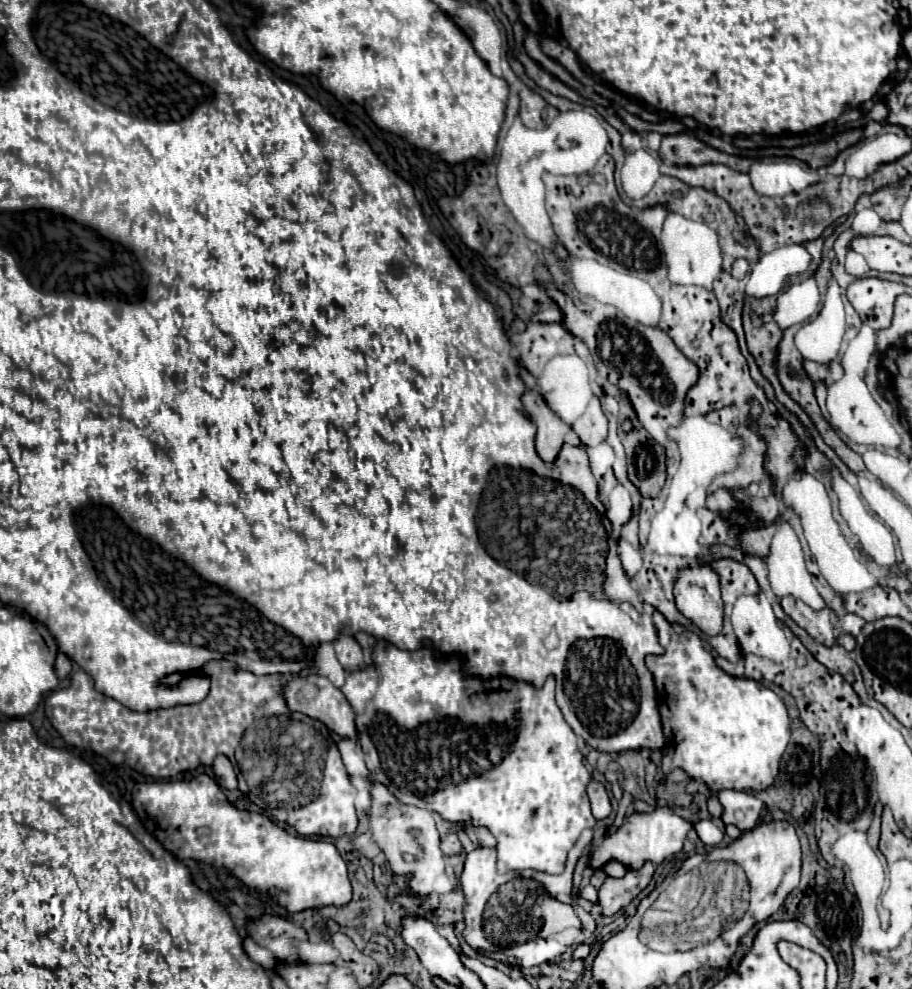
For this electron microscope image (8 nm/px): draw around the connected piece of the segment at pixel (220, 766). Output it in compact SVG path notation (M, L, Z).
M217 755L213 761L213 773L215 773L215 781L223 787L223 789L237 789L237 775L233 771L233 765L229 763L229 759L225 755Z

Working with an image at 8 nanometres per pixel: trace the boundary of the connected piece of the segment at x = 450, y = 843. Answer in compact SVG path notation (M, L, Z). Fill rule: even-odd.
M451 833L443 839L443 845L441 845L441 847L443 847L443 853L445 853L445 855L453 855L453 853L461 853L461 851L463 851L459 839L451 837Z

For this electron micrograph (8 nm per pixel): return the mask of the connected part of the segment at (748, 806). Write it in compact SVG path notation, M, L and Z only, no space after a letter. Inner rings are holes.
M721 791L723 823L735 825L737 829L753 829L763 809L763 801L743 791Z

